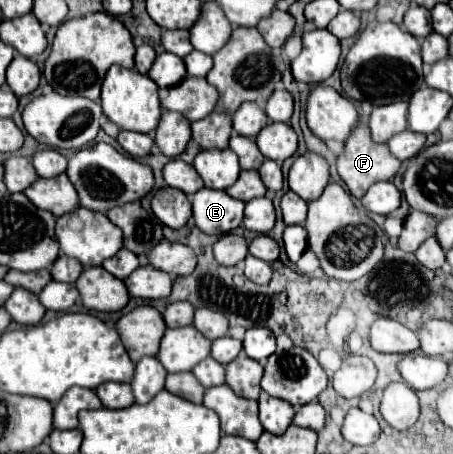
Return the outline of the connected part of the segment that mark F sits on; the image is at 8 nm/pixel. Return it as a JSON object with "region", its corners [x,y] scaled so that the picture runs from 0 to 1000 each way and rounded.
{"region":[[[790,267],[790,275],[777,284],[773,302],[764,306],[755,341],[746,341],[746,350],[742,350],[742,368],[746,368],[746,385],[768,407],[773,425],[781,434],[804,434],[804,425],[812,421],[812,412],[826,407],[830,399],[865,399],[868,403],[865,390],[883,372],[883,359],[879,359],[874,346],[861,341],[852,315],[826,315],[821,311],[812,271],[808,267]]]}

